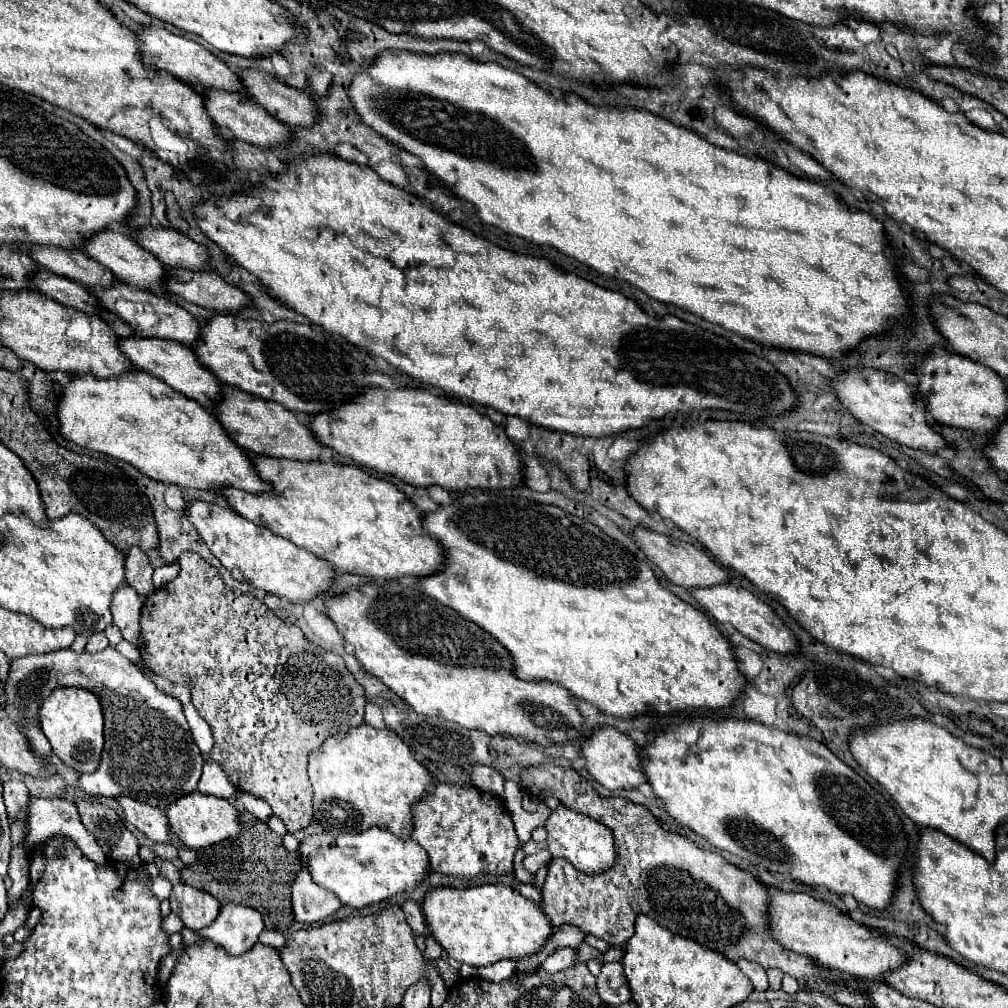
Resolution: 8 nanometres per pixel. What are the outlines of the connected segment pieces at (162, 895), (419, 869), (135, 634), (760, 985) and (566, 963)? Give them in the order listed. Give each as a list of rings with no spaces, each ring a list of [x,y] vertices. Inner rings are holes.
[[[149,875],[149,889],[151,889],[151,893],[153,893],[159,901],[165,901],[165,899],[169,899],[171,883],[169,883],[163,875],[157,875],[157,877],[151,877],[151,875]]]
[[[371,827],[357,835],[309,835],[301,841],[301,855],[309,857],[309,871],[313,879],[337,893],[337,897],[355,909],[369,907],[391,895],[411,891],[421,885],[431,871],[427,851],[413,839],[401,841],[385,829]]]
[[[121,585],[115,593],[113,593],[113,601],[111,601],[111,615],[113,615],[113,623],[121,629],[123,639],[133,643],[135,647],[139,647],[139,619],[141,619],[141,605],[143,601],[139,599],[137,591],[131,585]]]
[[[739,959],[737,965],[739,965],[739,969],[751,979],[751,983],[755,985],[755,991],[757,991],[757,993],[767,991],[767,987],[769,987],[769,983],[767,983],[767,973],[765,973],[765,969],[763,969],[761,965],[751,963],[751,961],[747,961],[747,959]]]
[[[561,947],[555,953],[551,953],[543,961],[541,967],[547,969],[549,973],[555,973],[555,971],[563,971],[565,967],[571,967],[575,963],[577,963],[577,949],[573,949],[573,947]]]

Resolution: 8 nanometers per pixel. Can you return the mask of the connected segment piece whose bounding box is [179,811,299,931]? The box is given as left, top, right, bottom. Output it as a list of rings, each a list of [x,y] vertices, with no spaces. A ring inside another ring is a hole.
[[[247,811],[239,813],[241,833],[235,839],[225,839],[197,851],[197,861],[185,865],[179,875],[181,881],[211,893],[221,905],[241,903],[257,909],[263,915],[267,929],[285,931],[293,923],[291,889],[293,877],[299,869],[299,855],[283,847],[283,839]]]

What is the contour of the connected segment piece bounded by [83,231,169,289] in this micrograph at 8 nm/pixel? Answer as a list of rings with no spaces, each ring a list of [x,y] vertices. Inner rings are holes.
[[[121,231],[97,233],[93,239],[89,239],[83,245],[83,251],[87,255],[91,255],[95,261],[99,261],[101,265],[109,267],[119,281],[125,281],[125,283],[135,285],[135,287],[145,287],[145,289],[161,287],[165,277],[167,277],[167,271],[169,271],[169,267],[165,267],[165,263],[161,263],[153,253],[143,249],[135,239],[131,239],[129,235],[125,235]]]

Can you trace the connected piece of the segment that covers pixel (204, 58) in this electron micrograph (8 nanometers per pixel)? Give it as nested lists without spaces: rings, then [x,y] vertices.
[[[145,27],[143,31],[135,29],[135,33],[141,39],[141,57],[143,57],[145,65],[175,73],[179,79],[191,83],[193,87],[225,89],[225,91],[241,91],[241,93],[245,93],[245,87],[241,83],[239,73],[231,71],[217,55],[207,51],[203,45],[199,45],[199,43],[191,41],[191,39],[173,35],[173,33],[165,31],[165,29],[159,29],[159,27]]]

